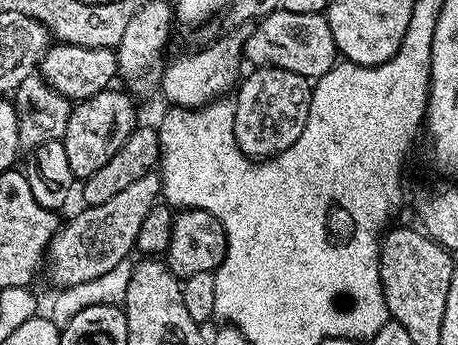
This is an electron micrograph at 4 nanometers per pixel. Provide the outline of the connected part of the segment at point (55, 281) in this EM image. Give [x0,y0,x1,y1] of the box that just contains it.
[44,172,162,288]

